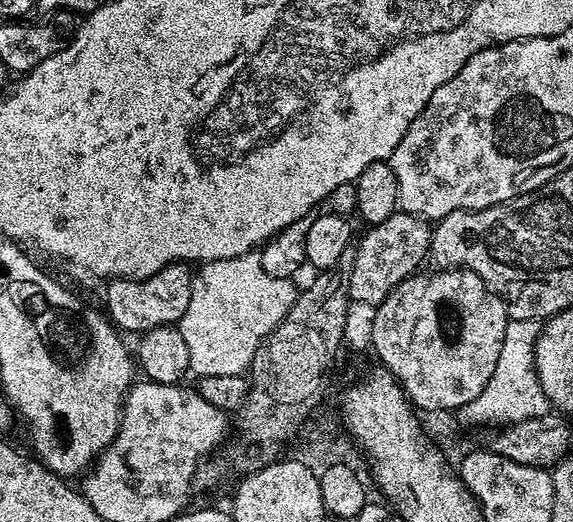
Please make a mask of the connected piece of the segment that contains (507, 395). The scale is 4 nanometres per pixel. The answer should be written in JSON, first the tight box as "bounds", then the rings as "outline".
{"bounds":[460,320,550,426],"outline":[[[509,320],[506,338],[502,338],[502,354],[498,354],[494,374],[490,374],[490,382],[486,382],[482,394],[478,394],[474,402],[460,408],[462,418],[468,419],[474,426],[507,426],[535,416],[549,415],[550,405],[536,373],[536,339],[541,331],[539,320]]]}

